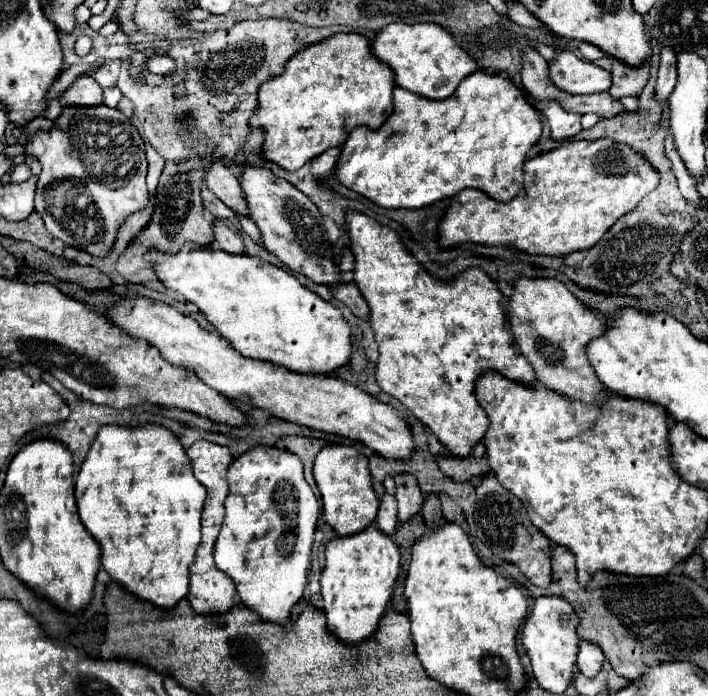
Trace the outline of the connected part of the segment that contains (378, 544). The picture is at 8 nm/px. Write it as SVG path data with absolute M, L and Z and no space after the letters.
M374 525L356 535L332 539L326 547L326 567L320 579L328 631L350 645L362 643L374 635L390 603L398 573L400 551L392 537L378 531Z

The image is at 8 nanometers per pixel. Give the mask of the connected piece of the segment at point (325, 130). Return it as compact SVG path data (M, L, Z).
M336 33L298 51L286 63L286 71L282 75L262 83L258 89L258 109L256 115L250 117L250 127L264 133L264 145L260 153L266 161L276 163L284 171L296 171L326 149L340 147L352 129L362 125L372 131L380 129L392 113L392 89L394 73L372 55L366 37L358 33Z

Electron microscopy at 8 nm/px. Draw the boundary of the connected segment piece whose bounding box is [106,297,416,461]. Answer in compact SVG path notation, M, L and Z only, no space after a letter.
M128 297L106 311L108 319L122 327L136 339L146 339L158 347L162 357L174 365L192 369L208 387L220 391L228 399L260 407L274 417L304 425L314 431L334 433L364 443L384 459L406 461L414 455L416 443L408 421L392 407L370 393L326 375L298 375L284 367L276 367L266 361L242 357L220 333L202 329L192 317L182 315L166 303L158 303L146 297Z

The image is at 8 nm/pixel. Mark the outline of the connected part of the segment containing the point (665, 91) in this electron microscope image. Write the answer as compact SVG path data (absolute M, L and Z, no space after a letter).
M664 49L660 53L660 69L656 79L656 101L668 103L670 91L674 91L676 85L676 55L672 49Z

